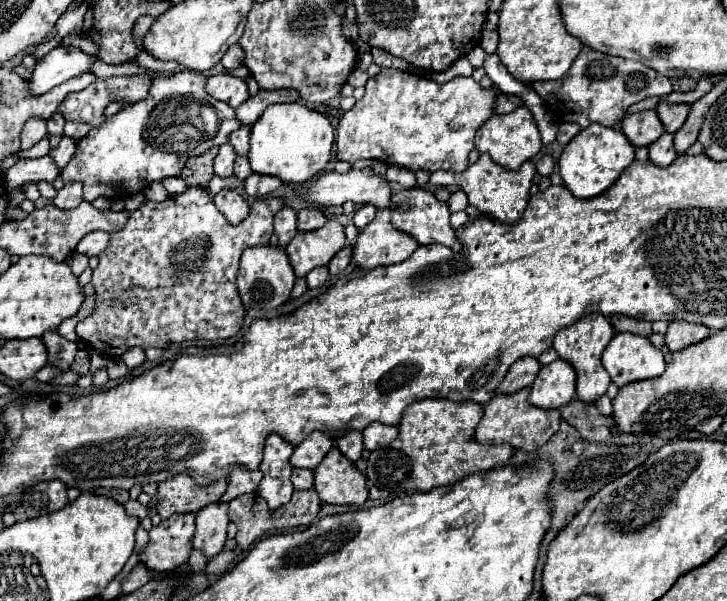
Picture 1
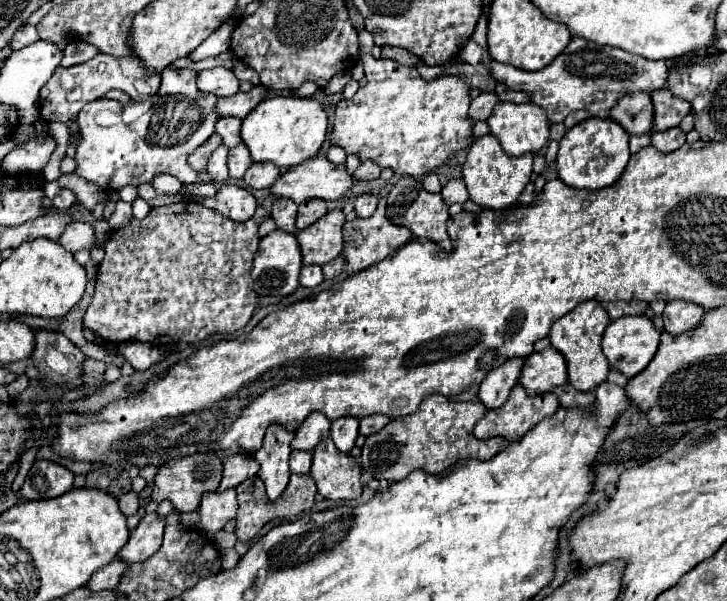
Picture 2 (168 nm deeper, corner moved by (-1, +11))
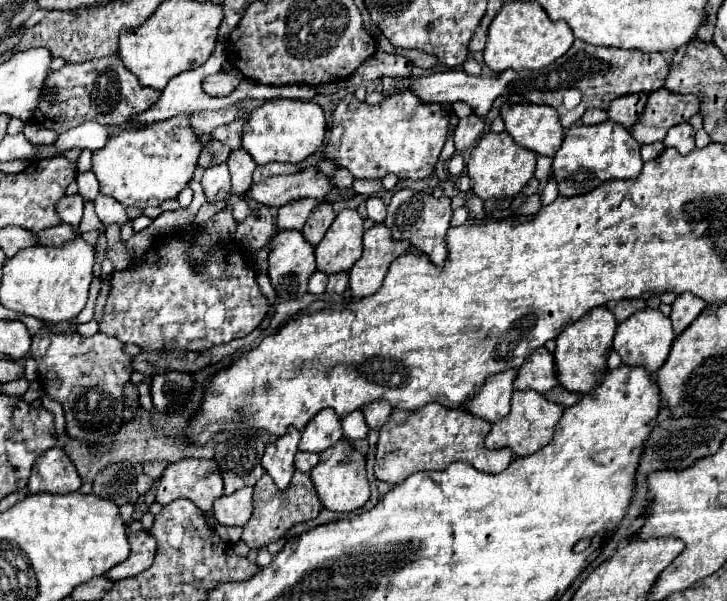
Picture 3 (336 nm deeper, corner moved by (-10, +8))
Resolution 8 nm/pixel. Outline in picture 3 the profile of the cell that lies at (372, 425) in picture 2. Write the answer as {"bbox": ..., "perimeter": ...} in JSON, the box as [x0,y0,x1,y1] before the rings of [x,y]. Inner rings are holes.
{"bbox":[362,400,392,430],"perimeter":[[[374,400],[374,402],[366,404],[366,408],[362,408],[366,424],[372,430],[380,430],[386,424],[390,412],[392,412],[392,406],[388,400]]]}

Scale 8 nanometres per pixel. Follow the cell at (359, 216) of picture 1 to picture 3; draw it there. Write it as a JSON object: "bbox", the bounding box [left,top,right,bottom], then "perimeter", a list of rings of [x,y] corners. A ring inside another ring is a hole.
{"bbox":[366,196,386,224],"perimeter":[[[370,196],[366,200],[366,208],[368,208],[368,218],[374,220],[376,224],[380,224],[386,218],[386,206],[378,196]]]}

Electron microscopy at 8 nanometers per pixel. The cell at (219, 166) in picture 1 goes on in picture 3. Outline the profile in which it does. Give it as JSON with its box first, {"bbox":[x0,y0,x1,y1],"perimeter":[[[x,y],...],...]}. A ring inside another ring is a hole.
{"bbox":[200,164,230,202],"perimeter":[[[226,164],[208,168],[200,180],[206,202],[220,202],[230,196],[230,172]]]}

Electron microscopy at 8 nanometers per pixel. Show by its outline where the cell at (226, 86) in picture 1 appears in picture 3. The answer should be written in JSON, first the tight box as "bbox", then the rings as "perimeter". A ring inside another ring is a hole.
{"bbox":[202,70,242,96],"perimeter":[[[232,70],[232,72],[218,72],[218,74],[206,76],[202,80],[202,90],[208,96],[228,96],[240,82],[242,82],[242,76],[236,70]]]}

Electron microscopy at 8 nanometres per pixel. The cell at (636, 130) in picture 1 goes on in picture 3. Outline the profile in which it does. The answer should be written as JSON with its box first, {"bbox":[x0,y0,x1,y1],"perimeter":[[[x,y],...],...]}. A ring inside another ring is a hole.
{"bbox":[608,94,646,128],"perimeter":[[[628,94],[628,96],[620,96],[618,100],[614,100],[614,104],[610,104],[608,114],[610,120],[614,120],[616,124],[630,128],[630,124],[634,124],[646,104],[646,94]]]}

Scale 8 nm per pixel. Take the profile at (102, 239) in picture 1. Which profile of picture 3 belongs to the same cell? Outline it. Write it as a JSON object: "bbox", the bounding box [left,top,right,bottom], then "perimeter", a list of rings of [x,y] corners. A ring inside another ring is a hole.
{"bbox":[36,224,78,246],"perimeter":[[[56,224],[54,228],[46,228],[36,234],[38,244],[42,244],[42,246],[62,246],[64,242],[70,242],[76,236],[78,236],[78,232],[68,224]]]}

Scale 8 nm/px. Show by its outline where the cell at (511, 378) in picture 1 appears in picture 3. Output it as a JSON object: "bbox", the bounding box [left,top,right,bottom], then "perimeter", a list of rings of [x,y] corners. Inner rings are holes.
{"bbox":[464,370,516,424],"perimeter":[[[506,370],[488,376],[480,392],[464,404],[464,410],[490,424],[502,420],[510,412],[514,378],[516,378],[516,370]]]}

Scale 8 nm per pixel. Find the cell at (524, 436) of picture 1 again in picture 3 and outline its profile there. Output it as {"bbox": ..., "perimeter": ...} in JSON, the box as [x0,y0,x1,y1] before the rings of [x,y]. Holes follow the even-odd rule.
{"bbox":[486,390,564,456],"perimeter":[[[532,390],[514,392],[512,394],[512,410],[510,410],[510,414],[506,418],[502,418],[500,422],[492,424],[492,430],[486,436],[486,448],[490,448],[490,450],[510,448],[516,456],[534,454],[552,438],[554,426],[560,420],[562,412],[564,412],[564,406],[546,400],[538,392],[532,392]]]}

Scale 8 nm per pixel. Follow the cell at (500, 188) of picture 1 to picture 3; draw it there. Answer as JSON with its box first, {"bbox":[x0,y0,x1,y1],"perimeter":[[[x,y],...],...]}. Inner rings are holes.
{"bbox":[466,132,536,200],"perimeter":[[[486,132],[480,136],[476,146],[472,148],[470,158],[466,162],[466,168],[468,168],[468,176],[472,180],[472,190],[482,200],[514,198],[528,184],[528,180],[534,176],[536,152],[514,144],[514,140],[508,132],[500,132],[500,134]]]}

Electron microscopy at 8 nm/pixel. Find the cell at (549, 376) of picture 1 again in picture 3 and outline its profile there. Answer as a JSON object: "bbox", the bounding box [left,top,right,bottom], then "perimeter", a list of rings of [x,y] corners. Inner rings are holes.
{"bbox":[514,348,558,394],"perimeter":[[[536,348],[518,368],[514,390],[534,390],[544,394],[554,386],[558,386],[554,356],[546,348]]]}

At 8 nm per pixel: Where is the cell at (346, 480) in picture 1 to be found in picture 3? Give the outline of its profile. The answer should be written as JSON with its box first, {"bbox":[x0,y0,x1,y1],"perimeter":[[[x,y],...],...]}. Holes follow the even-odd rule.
{"bbox":[310,440,370,512],"perimeter":[[[340,440],[332,448],[320,454],[320,462],[310,470],[310,480],[320,496],[324,508],[334,512],[354,512],[362,508],[370,498],[370,486],[366,478],[366,460],[348,442]]]}

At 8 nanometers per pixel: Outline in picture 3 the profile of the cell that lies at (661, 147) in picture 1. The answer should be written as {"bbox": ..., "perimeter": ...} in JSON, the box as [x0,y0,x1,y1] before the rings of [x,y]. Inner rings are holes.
{"bbox":[664,124,694,154],"perimeter":[[[678,124],[674,128],[670,128],[664,146],[674,146],[680,154],[688,154],[694,150],[694,130],[692,126],[686,124]]]}

